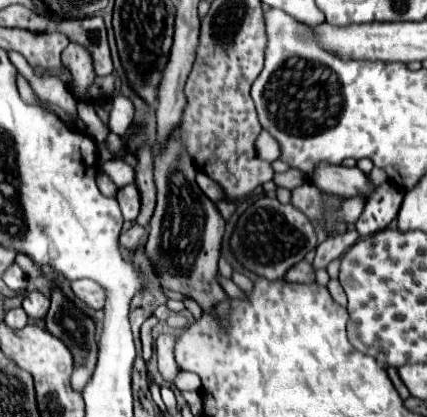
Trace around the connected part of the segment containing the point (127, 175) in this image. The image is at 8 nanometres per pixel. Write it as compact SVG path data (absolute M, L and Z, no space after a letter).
M105 161L101 169L117 183L117 187L129 185L129 183L133 183L133 179L135 179L133 167L127 165L125 161Z

